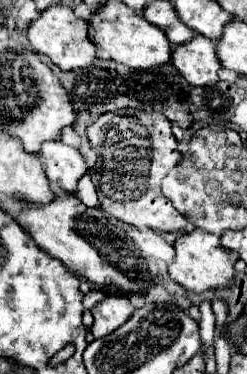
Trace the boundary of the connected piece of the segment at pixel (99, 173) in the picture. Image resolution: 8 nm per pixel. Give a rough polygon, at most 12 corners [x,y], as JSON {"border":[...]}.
{"border":[[104,114],[86,128],[106,214],[186,228],[160,192],[182,158],[164,114]]}

